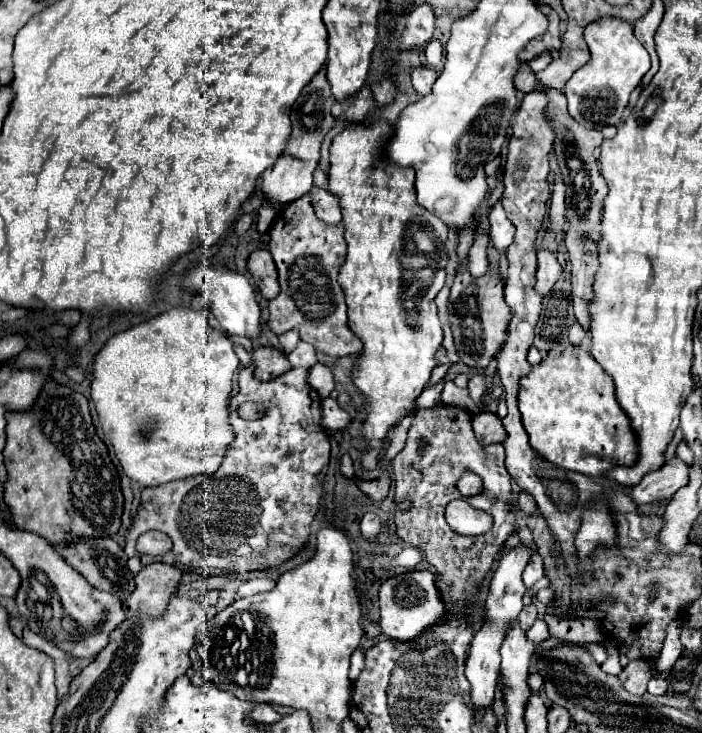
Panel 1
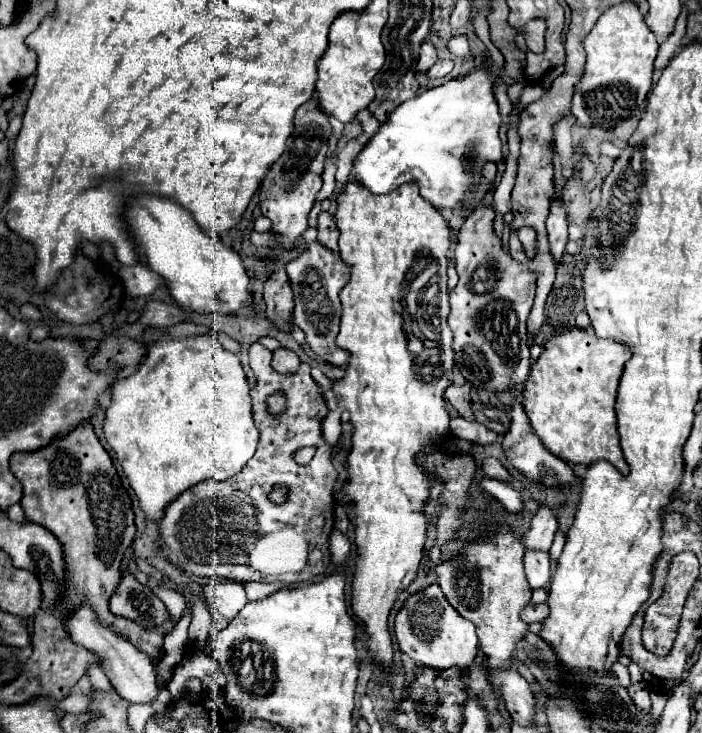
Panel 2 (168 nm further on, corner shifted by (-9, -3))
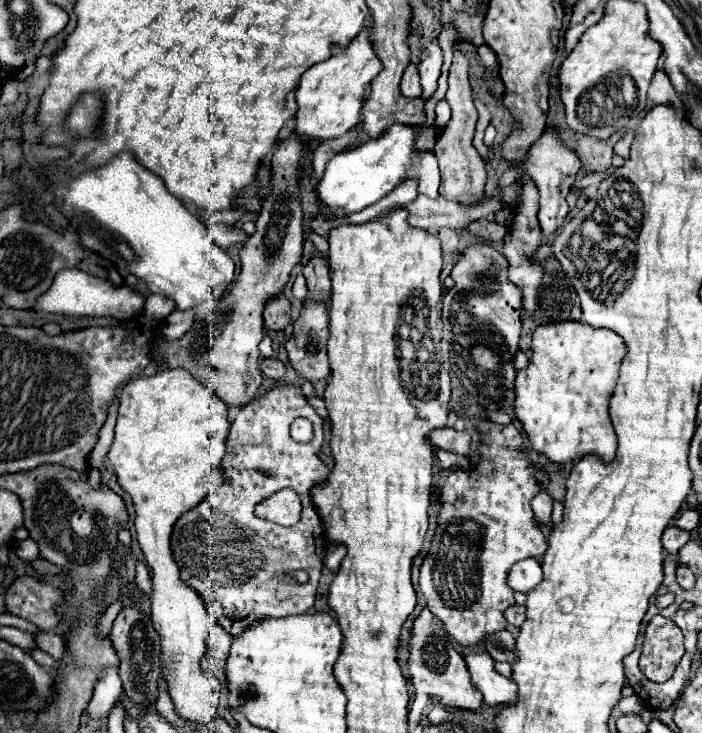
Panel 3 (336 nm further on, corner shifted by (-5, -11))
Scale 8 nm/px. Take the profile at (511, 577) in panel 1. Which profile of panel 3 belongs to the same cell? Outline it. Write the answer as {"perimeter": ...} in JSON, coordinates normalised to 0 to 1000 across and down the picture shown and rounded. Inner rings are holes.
{"perimeter":[[[768,671],[762,679],[759,679],[759,701],[762,701],[762,709],[771,712],[771,715],[782,715],[785,712],[785,696],[788,696],[788,679],[779,674],[779,671]]]}

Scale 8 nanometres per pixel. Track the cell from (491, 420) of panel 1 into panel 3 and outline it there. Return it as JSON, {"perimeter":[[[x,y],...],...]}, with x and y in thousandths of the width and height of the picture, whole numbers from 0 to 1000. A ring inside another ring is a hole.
{"perimeter":[[[625,584],[611,595],[617,608],[625,608],[628,614],[640,614],[645,619],[657,619],[665,622],[668,619],[668,608],[671,608],[671,598],[665,589],[651,589],[645,584]]]}

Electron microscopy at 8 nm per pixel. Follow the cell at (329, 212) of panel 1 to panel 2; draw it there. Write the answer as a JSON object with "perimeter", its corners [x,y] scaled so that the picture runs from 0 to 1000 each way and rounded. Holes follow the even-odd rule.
{"perimeter":[[[457,289],[454,292],[454,306],[452,306],[452,330],[460,333],[463,338],[480,344],[480,308],[477,308],[477,300],[469,289]]]}

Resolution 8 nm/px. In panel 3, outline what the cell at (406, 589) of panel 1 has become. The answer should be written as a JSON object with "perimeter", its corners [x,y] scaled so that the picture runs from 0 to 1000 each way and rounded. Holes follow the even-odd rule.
{"perimeter":[[[603,829],[603,835],[588,846],[580,917],[591,939],[591,958],[585,960],[585,969],[594,969],[603,974],[603,969],[611,960],[631,960],[631,963],[660,966],[660,969],[682,969],[688,960],[688,950],[682,950],[682,941],[677,941],[671,933],[662,898],[657,895],[657,889],[648,887],[634,854],[625,849],[625,843],[617,840],[611,829]]]}

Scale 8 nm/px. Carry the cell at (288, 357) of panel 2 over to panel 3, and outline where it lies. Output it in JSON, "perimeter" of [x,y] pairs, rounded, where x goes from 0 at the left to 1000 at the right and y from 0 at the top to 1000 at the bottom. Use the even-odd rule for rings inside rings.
{"perimeter":[[[377,488],[372,494],[372,505],[380,516],[389,516],[389,518],[400,518],[406,513],[406,497],[395,488]]]}

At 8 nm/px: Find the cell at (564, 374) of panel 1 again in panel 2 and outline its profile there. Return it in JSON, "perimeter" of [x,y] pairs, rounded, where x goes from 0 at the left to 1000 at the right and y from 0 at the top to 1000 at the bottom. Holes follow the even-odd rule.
{"perimeter":[[[816,447],[796,453],[779,461],[771,486],[759,494],[754,516],[745,532],[745,557],[751,570],[774,603],[779,614],[785,614],[793,625],[811,633],[845,633],[850,628],[870,630],[879,641],[893,647],[893,633],[885,619],[882,592],[879,592],[879,570],[876,570],[876,543],[879,543],[879,524],[887,508],[887,497],[899,488],[899,480],[890,469],[882,469],[870,461],[853,461],[839,450]]]}

